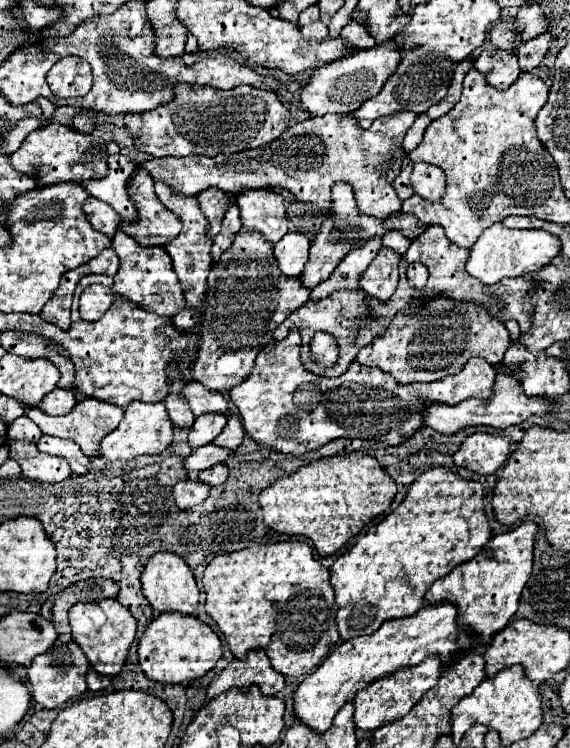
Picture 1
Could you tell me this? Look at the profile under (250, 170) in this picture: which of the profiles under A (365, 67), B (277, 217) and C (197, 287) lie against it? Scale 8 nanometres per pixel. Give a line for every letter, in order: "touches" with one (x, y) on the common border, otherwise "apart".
A: touches (331, 113)
B: touches (256, 188)
C: touches (172, 190)

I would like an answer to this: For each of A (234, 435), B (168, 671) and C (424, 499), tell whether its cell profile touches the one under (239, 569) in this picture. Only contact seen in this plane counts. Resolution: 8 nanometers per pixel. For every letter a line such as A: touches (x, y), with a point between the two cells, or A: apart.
A: apart
B: touches (220, 636)
C: touches (336, 603)

